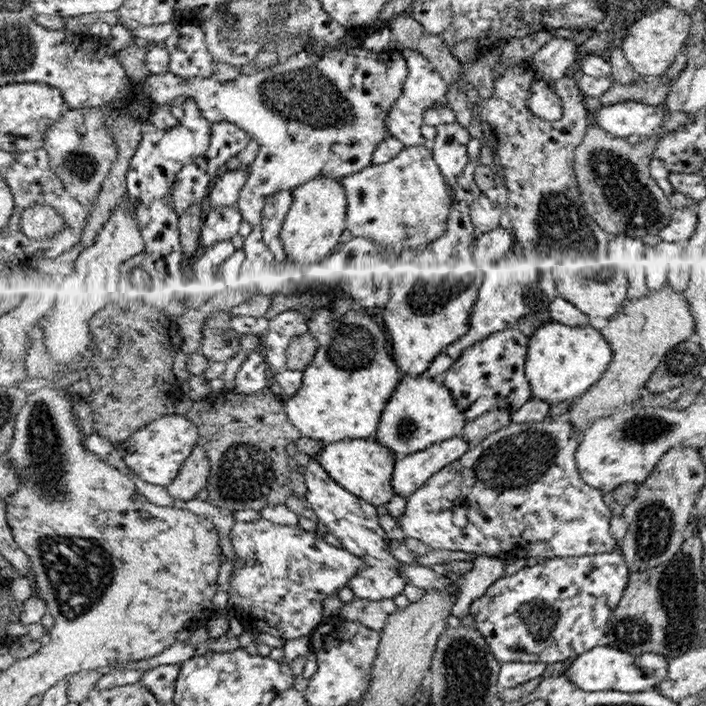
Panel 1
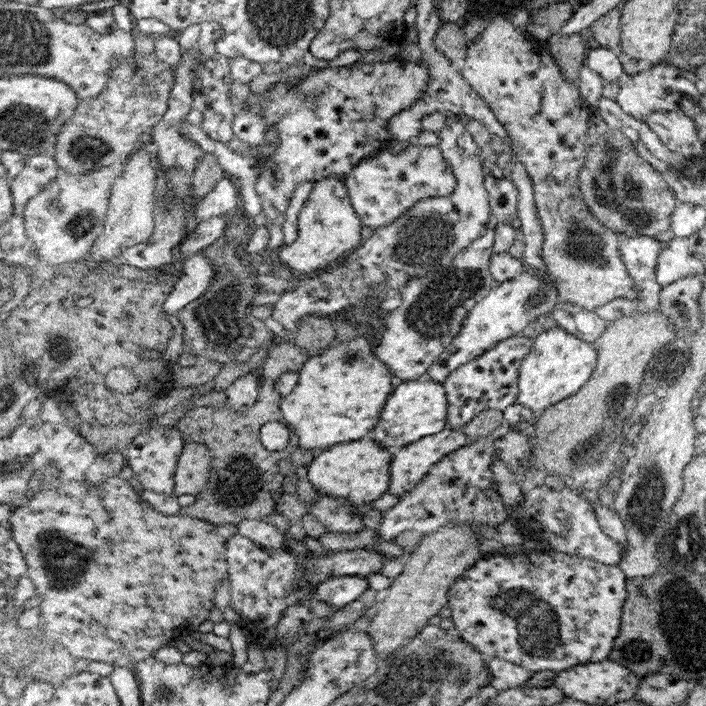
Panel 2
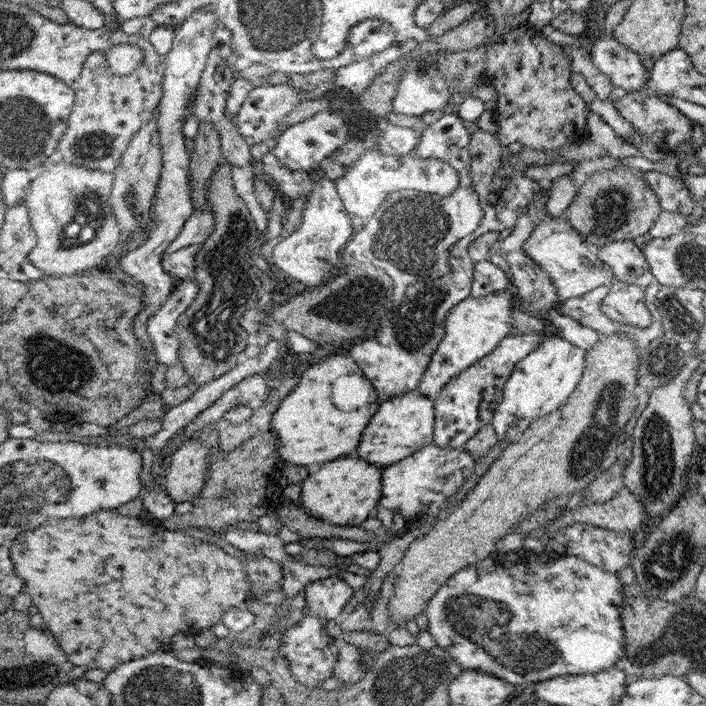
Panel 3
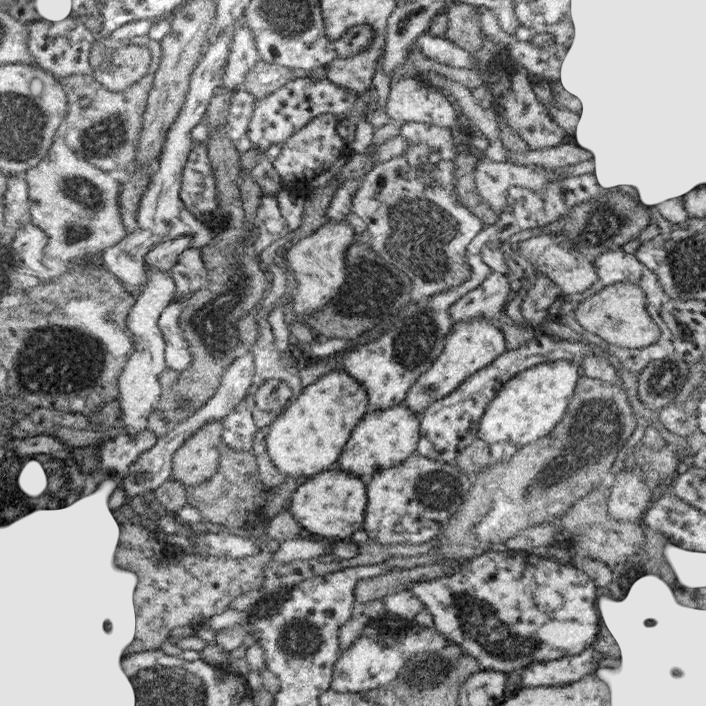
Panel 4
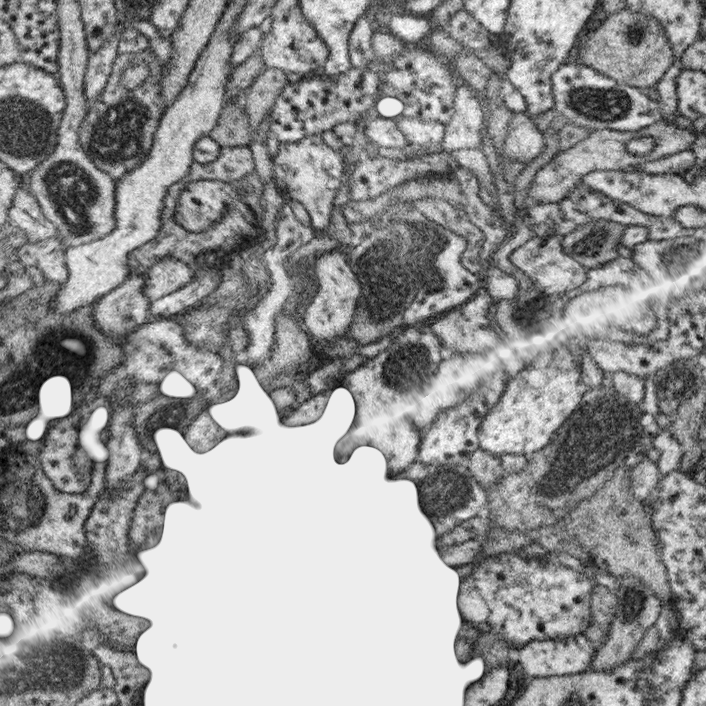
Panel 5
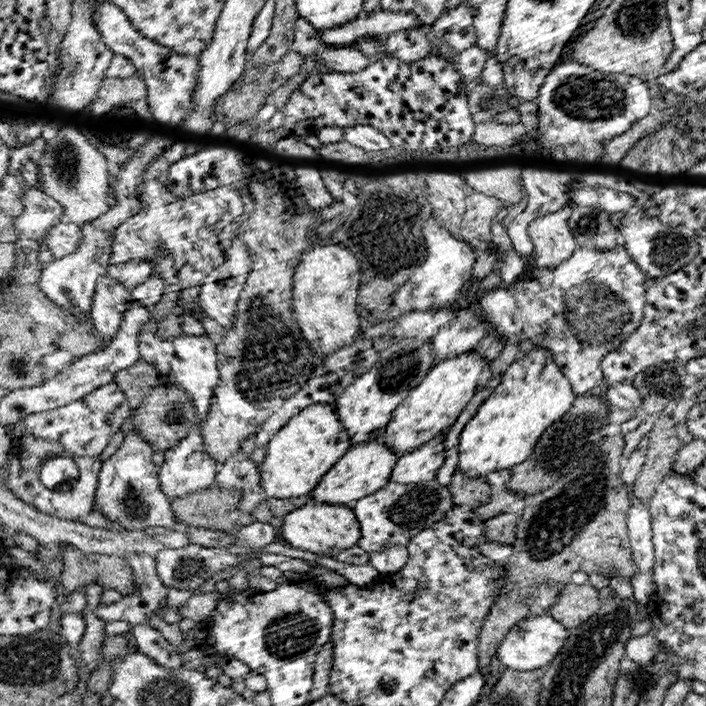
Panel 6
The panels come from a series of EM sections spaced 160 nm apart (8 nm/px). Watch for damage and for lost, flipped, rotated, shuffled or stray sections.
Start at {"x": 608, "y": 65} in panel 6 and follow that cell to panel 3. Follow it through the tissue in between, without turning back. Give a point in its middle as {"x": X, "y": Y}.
{"x": 653, "y": 26}

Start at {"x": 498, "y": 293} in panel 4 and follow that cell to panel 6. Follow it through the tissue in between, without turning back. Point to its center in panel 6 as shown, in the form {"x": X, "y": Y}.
{"x": 465, "y": 333}

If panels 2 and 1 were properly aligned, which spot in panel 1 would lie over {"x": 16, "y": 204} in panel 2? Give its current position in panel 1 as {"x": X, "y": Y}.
{"x": 16, "y": 212}

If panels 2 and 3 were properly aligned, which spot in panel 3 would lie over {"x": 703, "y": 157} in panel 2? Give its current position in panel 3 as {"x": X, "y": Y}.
{"x": 705, "y": 152}

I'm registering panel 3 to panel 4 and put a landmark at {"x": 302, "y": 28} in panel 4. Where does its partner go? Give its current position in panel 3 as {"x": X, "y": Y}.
{"x": 299, "y": 29}

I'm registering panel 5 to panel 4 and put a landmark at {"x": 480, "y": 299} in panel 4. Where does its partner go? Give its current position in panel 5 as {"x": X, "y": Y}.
{"x": 475, "y": 308}

